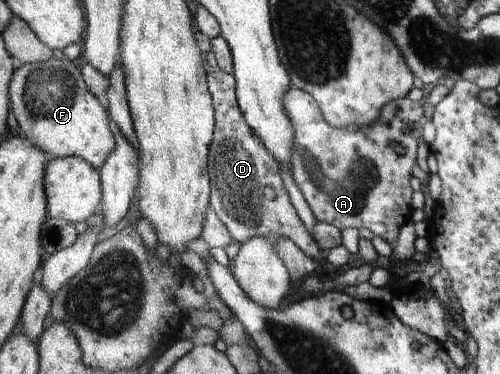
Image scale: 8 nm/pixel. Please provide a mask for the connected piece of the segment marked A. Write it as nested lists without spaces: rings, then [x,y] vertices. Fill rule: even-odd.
[[[290,87],[285,94],[285,111],[292,121],[294,131],[293,159],[291,160],[291,174],[301,190],[308,206],[317,221],[330,223],[336,228],[368,228],[376,236],[381,236],[393,249],[397,243],[398,235],[405,224],[410,220],[410,178],[412,178],[412,166],[416,164],[416,146],[418,146],[418,132],[420,126],[416,120],[422,120],[420,116],[420,103],[412,102],[409,97],[394,99],[382,108],[380,118],[372,126],[348,126],[336,128],[326,122],[321,115],[320,106],[314,97],[303,90]],[[394,146],[404,146],[406,154],[398,154]]]

